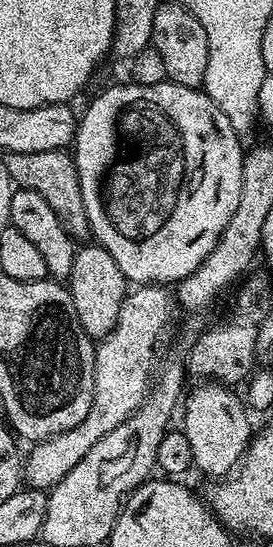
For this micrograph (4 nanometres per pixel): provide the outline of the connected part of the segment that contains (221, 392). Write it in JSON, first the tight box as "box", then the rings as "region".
{"box":[180,381,252,480],"region":[[[212,381],[199,386],[202,387],[185,395],[180,429],[186,433],[192,444],[194,466],[206,474],[212,474],[213,479],[222,480],[233,475],[236,467],[245,459],[252,437],[252,414],[245,401],[239,395],[238,398],[234,395],[235,391],[231,387]]]}

